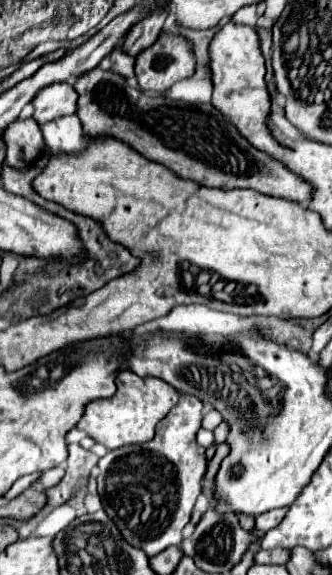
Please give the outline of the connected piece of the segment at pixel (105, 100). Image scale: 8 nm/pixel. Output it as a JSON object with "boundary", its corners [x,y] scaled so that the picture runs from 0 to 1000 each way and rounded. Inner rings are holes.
{"boundary":[[[301,117],[247,130],[223,144],[223,155],[241,165],[229,200],[241,203],[253,231],[265,238],[289,242],[295,235],[325,235],[337,242],[355,242],[355,245],[392,252],[398,259],[410,259],[422,270],[434,270],[470,283],[500,287],[530,304],[542,304],[554,311],[578,311],[578,315],[620,322],[620,325],[765,329],[765,332],[783,332],[795,339],[849,343],[849,346],[873,346],[892,353],[928,353],[928,346],[934,346],[940,329],[922,315],[910,315],[898,304],[867,297],[849,283],[831,283],[831,277],[771,263],[735,238],[723,238],[711,221],[693,221],[687,207],[663,193],[651,193],[651,186],[639,186],[633,179],[578,183],[578,179],[554,179],[554,176],[518,176],[518,172],[476,165],[476,162],[416,158],[416,155],[392,151],[367,130],[349,130],[337,123],[313,123]]]}

